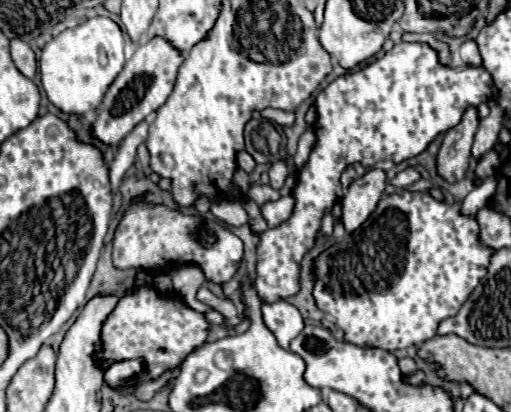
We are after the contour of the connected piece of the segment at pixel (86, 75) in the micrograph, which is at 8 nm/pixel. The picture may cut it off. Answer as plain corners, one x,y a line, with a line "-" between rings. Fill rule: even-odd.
94,16
86,22
60,32
42,48
40,74
42,86
54,106
66,114
86,114
102,104
108,86
114,82
118,72
124,68
124,34
120,26
106,18

